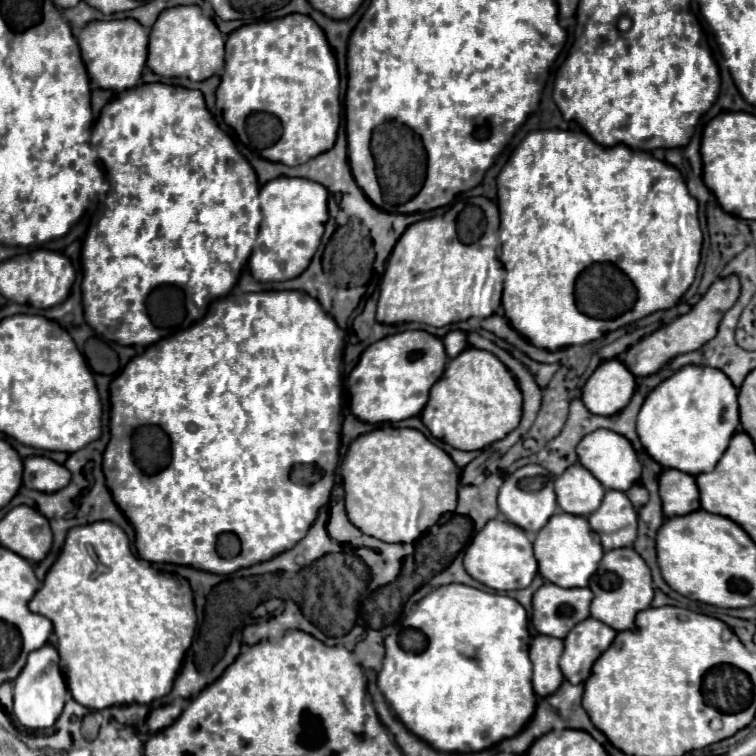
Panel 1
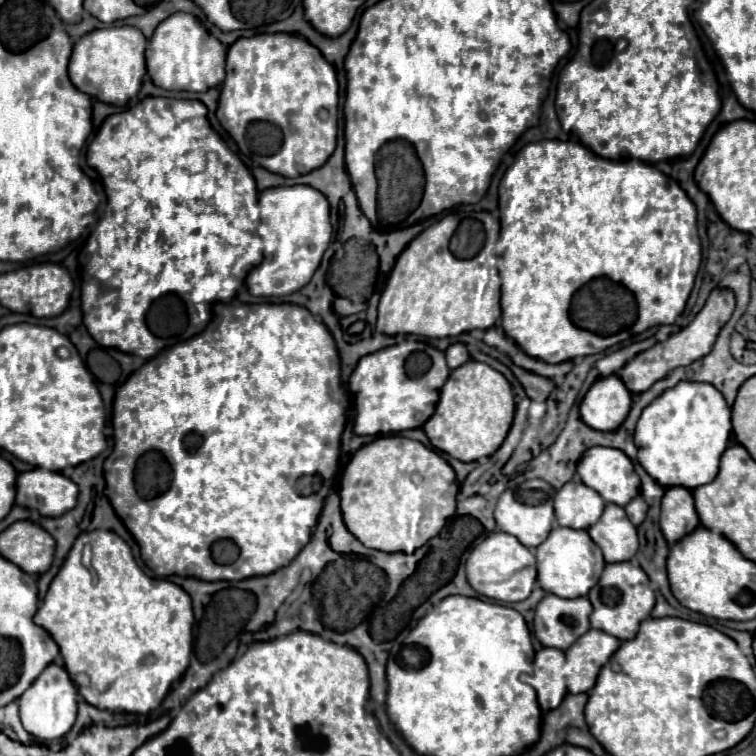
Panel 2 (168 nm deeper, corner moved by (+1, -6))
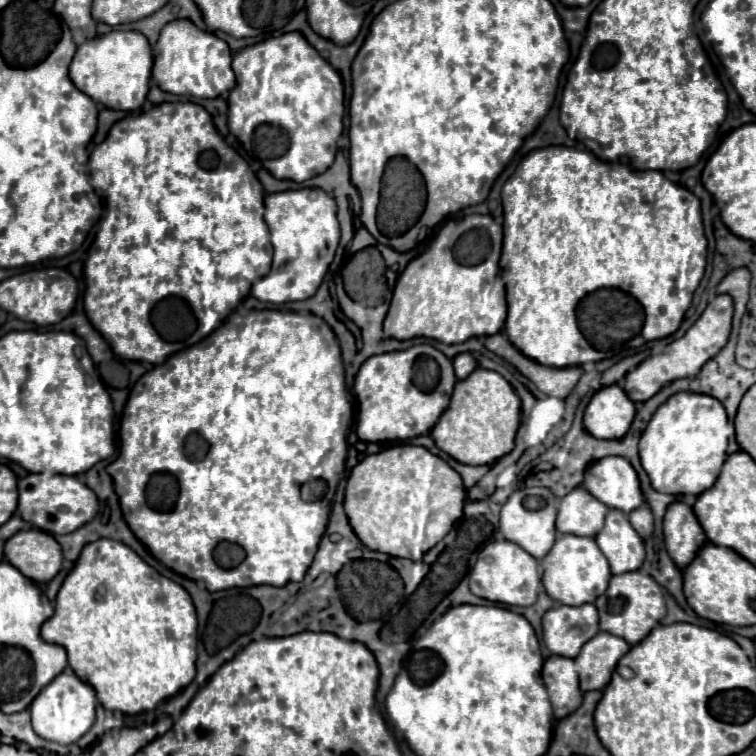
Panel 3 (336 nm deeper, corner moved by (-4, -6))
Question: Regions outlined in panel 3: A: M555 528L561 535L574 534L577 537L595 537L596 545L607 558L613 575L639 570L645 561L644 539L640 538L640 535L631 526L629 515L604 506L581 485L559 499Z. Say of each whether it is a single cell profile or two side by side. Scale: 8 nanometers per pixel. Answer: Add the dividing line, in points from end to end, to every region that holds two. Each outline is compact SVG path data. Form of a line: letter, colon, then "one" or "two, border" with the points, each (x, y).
A: two, border (609, 509), (605, 513), (603, 525), (595, 537)

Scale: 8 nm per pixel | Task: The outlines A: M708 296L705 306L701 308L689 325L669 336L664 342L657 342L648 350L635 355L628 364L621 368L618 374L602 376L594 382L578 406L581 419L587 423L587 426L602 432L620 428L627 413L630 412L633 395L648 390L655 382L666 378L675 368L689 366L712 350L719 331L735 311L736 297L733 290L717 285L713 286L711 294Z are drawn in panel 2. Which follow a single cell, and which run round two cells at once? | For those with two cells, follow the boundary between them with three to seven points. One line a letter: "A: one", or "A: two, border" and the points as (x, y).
A: two, border (618, 374), (623, 384), (633, 394)

